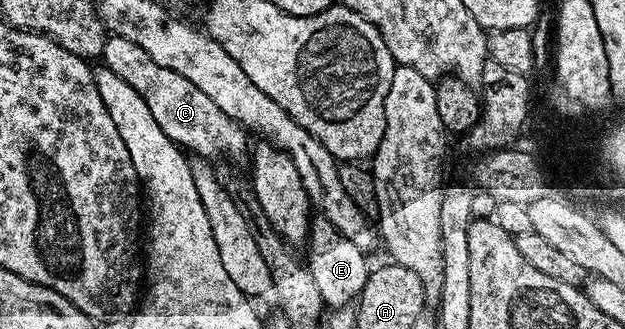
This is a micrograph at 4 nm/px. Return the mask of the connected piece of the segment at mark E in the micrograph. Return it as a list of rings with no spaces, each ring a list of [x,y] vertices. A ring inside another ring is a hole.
[[[315,215],[310,221],[310,234],[305,241],[304,263],[309,268],[312,278],[316,281],[316,290],[320,290],[320,298],[327,309],[345,308],[353,305],[364,290],[365,280],[371,272],[371,265],[366,265],[367,253],[356,248],[336,227]]]

